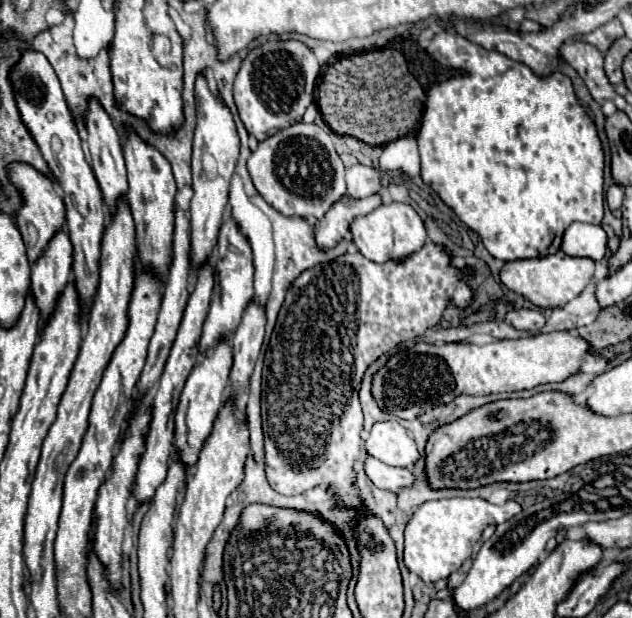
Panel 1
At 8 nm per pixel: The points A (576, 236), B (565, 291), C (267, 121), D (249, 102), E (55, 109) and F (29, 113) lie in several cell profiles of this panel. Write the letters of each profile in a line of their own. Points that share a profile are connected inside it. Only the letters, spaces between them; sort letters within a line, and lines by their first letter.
A
B
C D
E F

